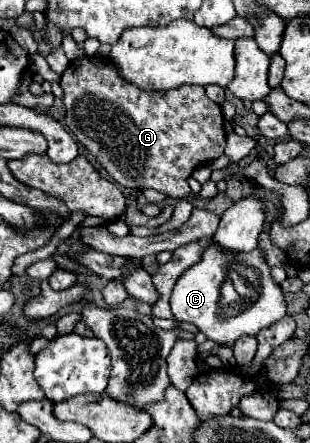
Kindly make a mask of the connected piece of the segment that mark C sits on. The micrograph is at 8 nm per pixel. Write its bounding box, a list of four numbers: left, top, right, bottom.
[171,244,285,344]

